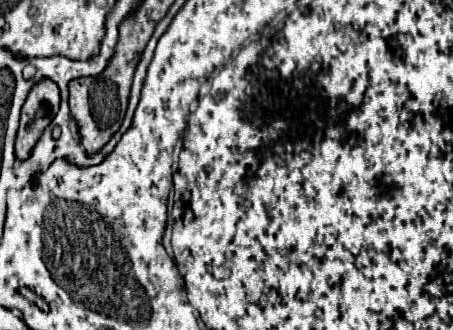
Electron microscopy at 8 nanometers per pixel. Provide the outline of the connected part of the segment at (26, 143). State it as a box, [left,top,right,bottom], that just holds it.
[16,79,60,161]

